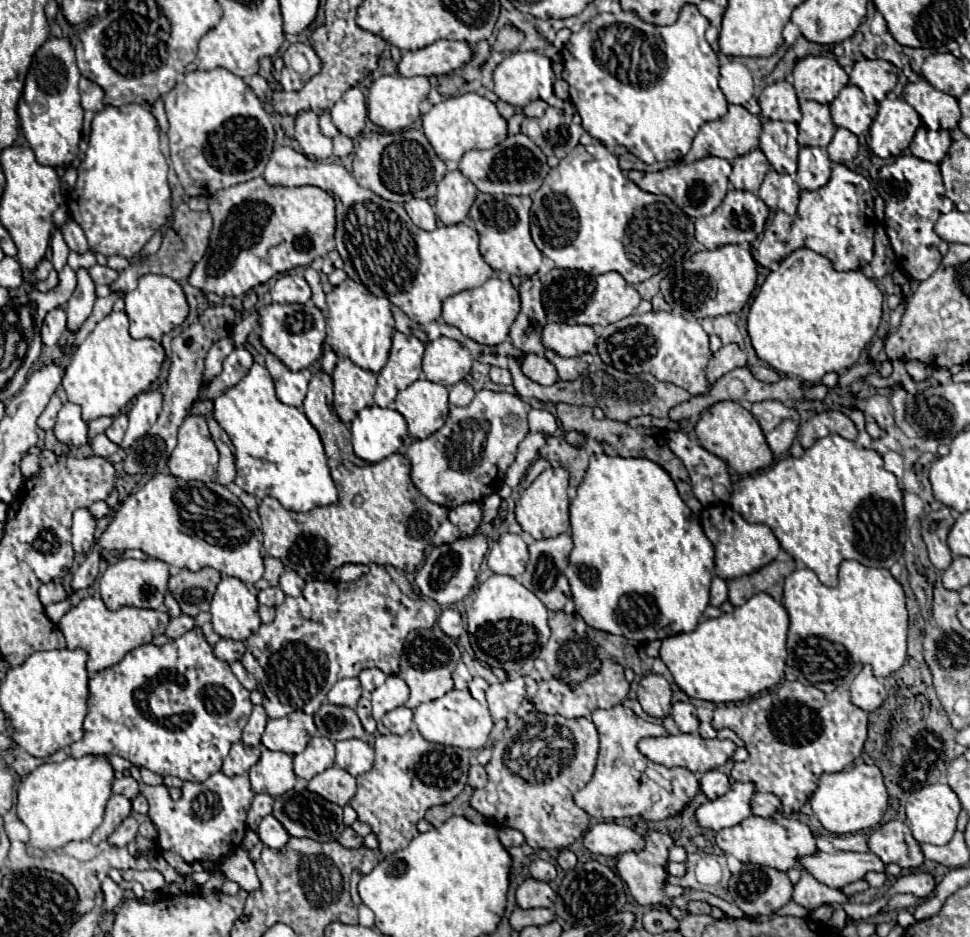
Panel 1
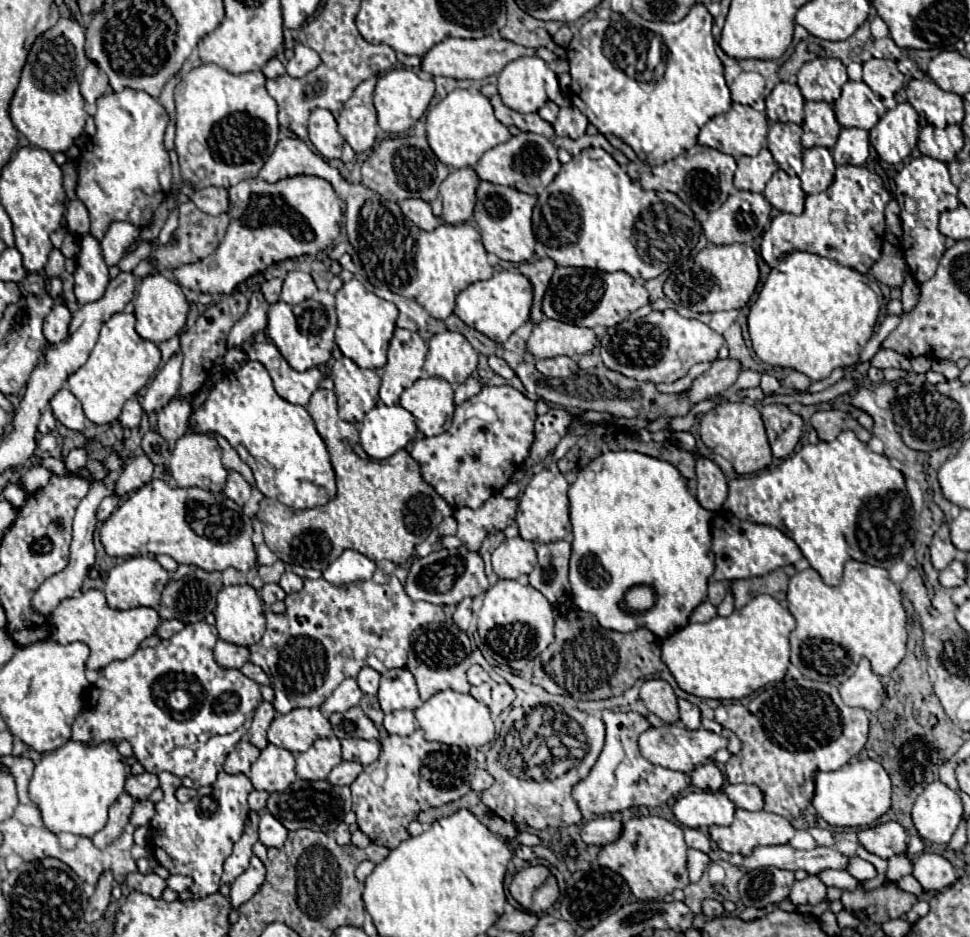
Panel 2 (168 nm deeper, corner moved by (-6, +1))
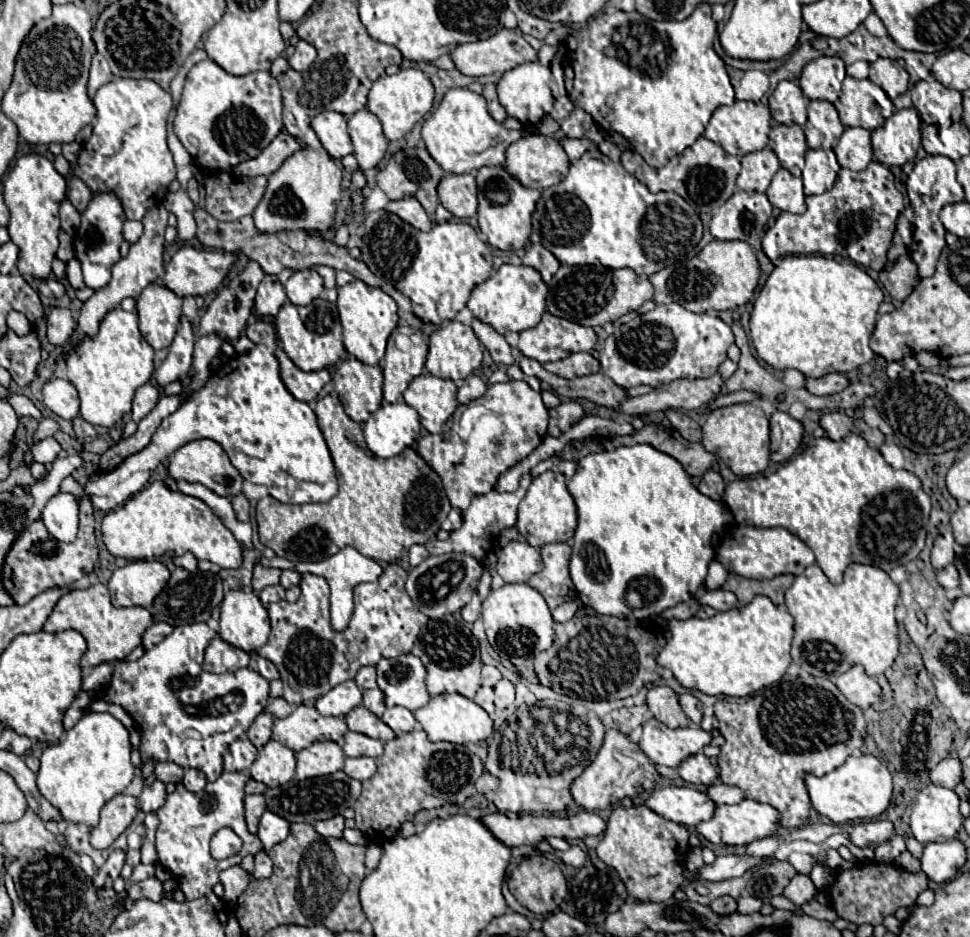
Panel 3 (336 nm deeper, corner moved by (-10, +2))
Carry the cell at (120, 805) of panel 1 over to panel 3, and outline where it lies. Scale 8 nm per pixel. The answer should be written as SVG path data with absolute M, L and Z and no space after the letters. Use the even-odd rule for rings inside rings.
M117 795L101 809L99 825L91 829L91 845L95 849L107 849L111 843L131 825L137 815L137 799L131 795Z

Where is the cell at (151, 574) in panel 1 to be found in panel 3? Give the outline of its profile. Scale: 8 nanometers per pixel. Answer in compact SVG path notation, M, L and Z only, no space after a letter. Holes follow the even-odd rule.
M131 561L115 569L107 587L115 607L141 605L151 609L153 599L169 581L169 569L161 561Z

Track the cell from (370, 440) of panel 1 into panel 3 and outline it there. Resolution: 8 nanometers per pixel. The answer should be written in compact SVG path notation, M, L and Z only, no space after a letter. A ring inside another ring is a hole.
M383 401L377 411L363 423L365 441L371 453L389 459L409 447L421 431L421 423L415 409L405 403Z

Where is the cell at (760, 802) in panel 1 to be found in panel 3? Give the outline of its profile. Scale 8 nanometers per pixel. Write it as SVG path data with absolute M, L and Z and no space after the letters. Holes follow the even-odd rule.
M713 783L713 785L709 785L709 787L703 787L701 789L711 801L715 801L717 805L721 805L721 803L729 803L729 805L733 805L733 803L739 803L741 799L743 799L743 791L741 789L737 789L737 787L731 787L731 785L725 785L725 783Z

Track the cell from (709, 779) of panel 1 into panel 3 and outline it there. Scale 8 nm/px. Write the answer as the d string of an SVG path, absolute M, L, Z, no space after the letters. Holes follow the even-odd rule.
M695 753L687 757L677 769L683 781L695 785L713 785L719 779L715 767L709 763L709 759L703 753Z

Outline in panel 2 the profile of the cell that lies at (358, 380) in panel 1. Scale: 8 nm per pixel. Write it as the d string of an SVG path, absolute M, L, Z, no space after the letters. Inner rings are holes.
M341 358L333 364L331 376L339 404L339 416L347 422L361 422L379 400L381 378L375 370L359 368L353 360Z

